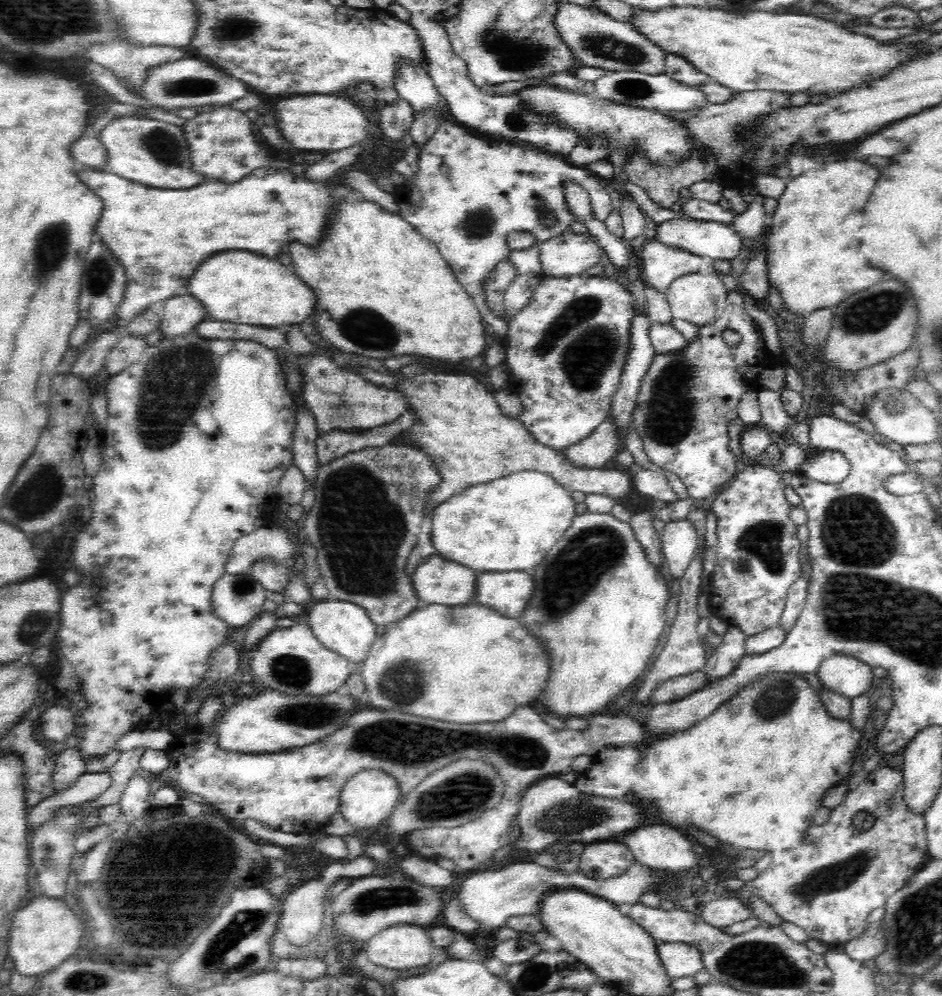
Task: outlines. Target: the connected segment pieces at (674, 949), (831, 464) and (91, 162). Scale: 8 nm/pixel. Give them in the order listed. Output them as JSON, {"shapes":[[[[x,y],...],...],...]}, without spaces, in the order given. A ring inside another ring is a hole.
{"shapes":[[[[659,942],[657,951],[665,974],[669,978],[678,979],[684,976],[693,976],[696,972],[704,970],[700,951],[691,944]]],[[[806,447],[810,460],[800,466],[800,473],[822,482],[834,484],[842,482],[851,471],[851,464],[846,459],[844,450],[837,448]]],[[[82,133],[69,146],[75,170],[100,169],[103,170],[107,159],[107,148],[100,142],[99,138],[90,137]]]]}

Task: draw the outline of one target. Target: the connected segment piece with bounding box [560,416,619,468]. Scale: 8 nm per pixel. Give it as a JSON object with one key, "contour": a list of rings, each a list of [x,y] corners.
{"contour":[[[609,418],[588,438],[560,449],[572,463],[588,468],[602,468],[610,458],[616,457],[618,431],[613,418]]]}

